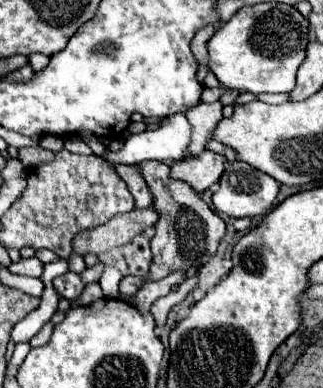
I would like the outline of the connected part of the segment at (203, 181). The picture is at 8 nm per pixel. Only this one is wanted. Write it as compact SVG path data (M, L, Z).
M203 151L197 159L177 161L171 167L171 179L185 181L193 187L193 191L203 193L205 189L213 189L223 173L225 157L213 151Z

